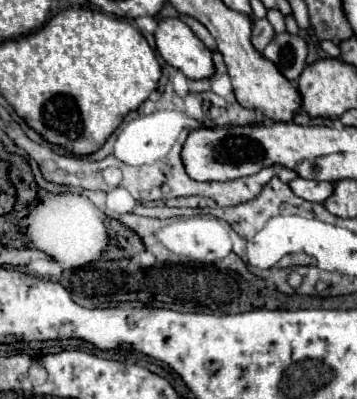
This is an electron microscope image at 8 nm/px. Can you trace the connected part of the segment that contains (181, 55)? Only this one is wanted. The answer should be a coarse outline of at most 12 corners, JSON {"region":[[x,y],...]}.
{"region":[[180,19],[158,23],[156,47],[188,79],[210,79],[212,51]]}

